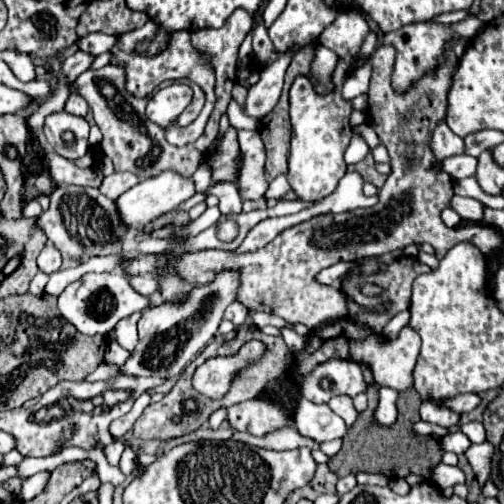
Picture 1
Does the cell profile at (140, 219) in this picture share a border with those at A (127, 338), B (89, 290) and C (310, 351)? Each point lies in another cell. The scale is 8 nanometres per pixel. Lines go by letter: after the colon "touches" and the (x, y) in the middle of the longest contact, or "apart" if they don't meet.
A: apart
B: apart
C: apart

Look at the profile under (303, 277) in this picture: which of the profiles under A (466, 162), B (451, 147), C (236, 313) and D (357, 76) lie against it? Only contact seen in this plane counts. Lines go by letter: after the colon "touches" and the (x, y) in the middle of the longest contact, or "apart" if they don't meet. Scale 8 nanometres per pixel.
A: touches (441, 171)
B: touches (430, 139)
C: touches (243, 304)
D: touches (370, 77)

